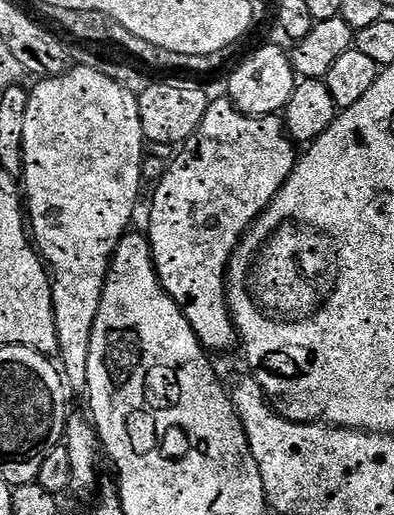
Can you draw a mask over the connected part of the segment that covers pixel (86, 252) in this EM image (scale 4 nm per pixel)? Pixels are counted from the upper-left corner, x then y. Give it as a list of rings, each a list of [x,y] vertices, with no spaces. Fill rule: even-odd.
[[[74,65],[64,74],[53,77],[42,77],[37,82],[37,87],[29,90],[29,103],[27,104],[27,120],[23,120],[23,156],[25,157],[25,169],[23,171],[23,198],[27,203],[27,222],[31,227],[31,238],[35,243],[42,259],[47,263],[51,271],[53,284],[53,311],[57,335],[59,336],[59,361],[60,369],[67,379],[68,385],[81,392],[88,391],[87,380],[87,356],[91,352],[91,332],[95,328],[95,316],[99,316],[99,304],[103,296],[105,281],[109,275],[109,259],[113,257],[115,248],[121,242],[121,238],[130,229],[133,222],[133,213],[137,210],[137,197],[141,194],[141,153],[147,149],[145,133],[139,120],[139,104],[137,96],[120,86],[98,69],[96,65]]]

